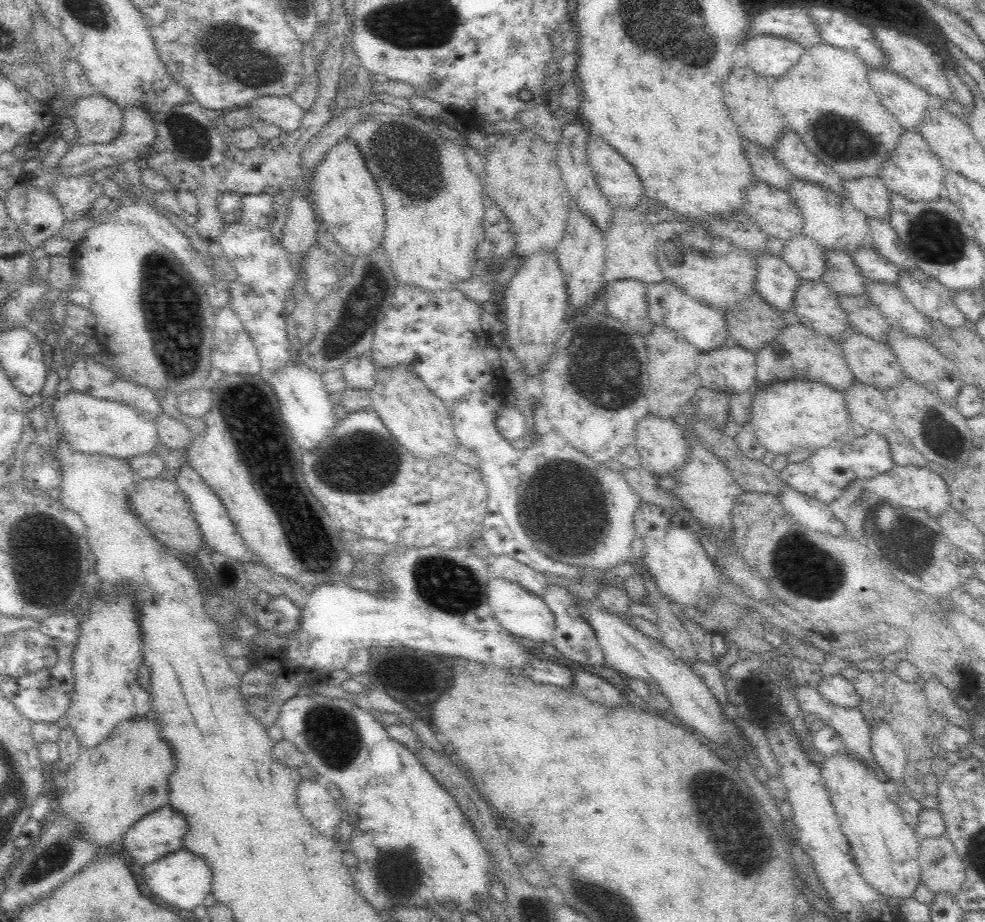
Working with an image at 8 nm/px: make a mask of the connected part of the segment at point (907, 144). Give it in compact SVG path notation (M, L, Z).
M906 131L900 137L900 148L883 164L879 176L885 182L888 190L900 194L912 201L929 201L942 198L944 193L945 168L941 160L932 153L928 143L919 132Z

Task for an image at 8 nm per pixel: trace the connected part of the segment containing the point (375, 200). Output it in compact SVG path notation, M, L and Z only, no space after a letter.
M342 139L324 156L310 178L309 198L321 228L328 230L339 245L342 262L358 258L382 247L385 206L378 187L364 163L358 146Z

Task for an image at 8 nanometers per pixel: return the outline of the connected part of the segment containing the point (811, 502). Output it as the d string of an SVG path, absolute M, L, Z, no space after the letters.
M784 483L776 498L778 498L784 510L794 516L800 524L806 522L808 528L814 526L814 530L832 536L841 536L843 534L844 526L842 526L842 522L832 515L828 504L820 502L816 498L808 496L808 494L789 488L786 483Z

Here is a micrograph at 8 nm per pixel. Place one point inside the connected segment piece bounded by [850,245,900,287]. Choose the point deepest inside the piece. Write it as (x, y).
(873, 266)

